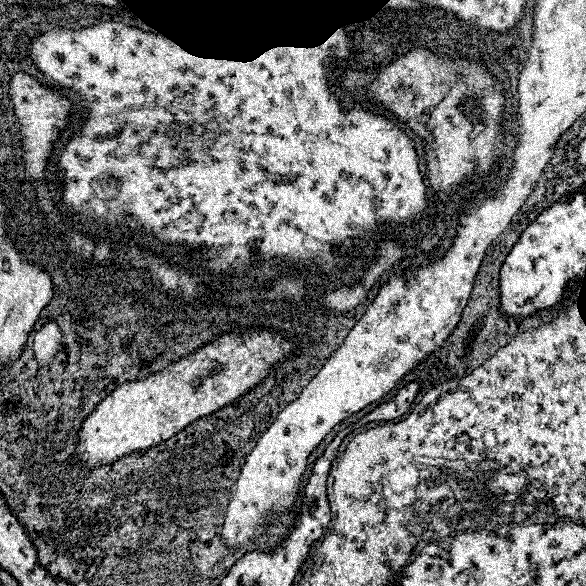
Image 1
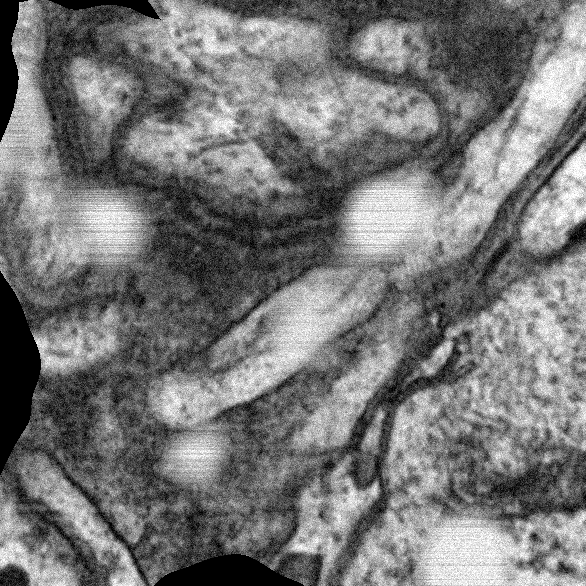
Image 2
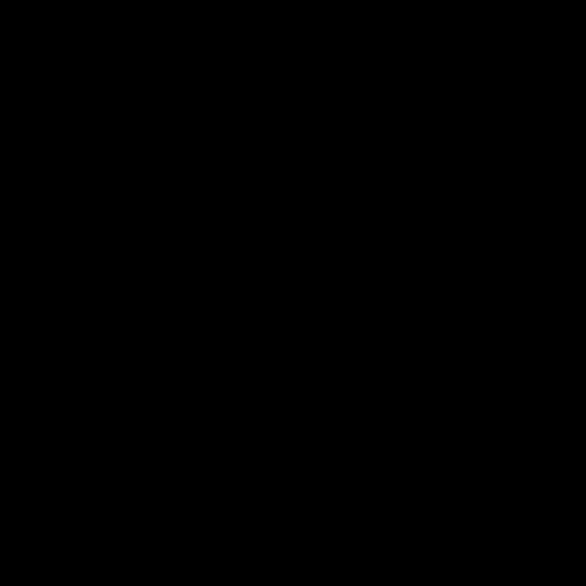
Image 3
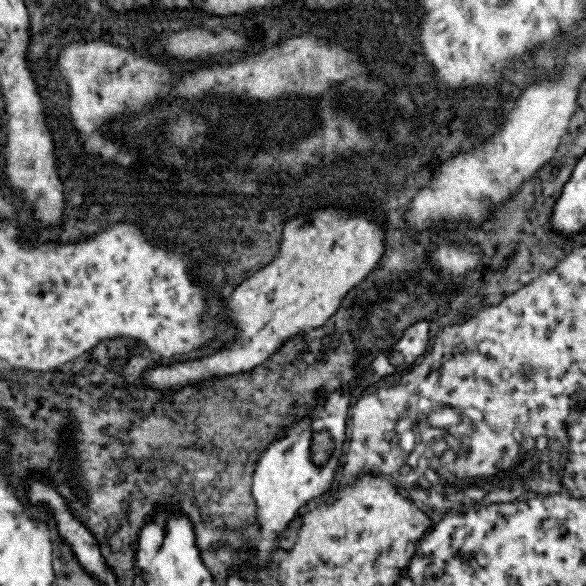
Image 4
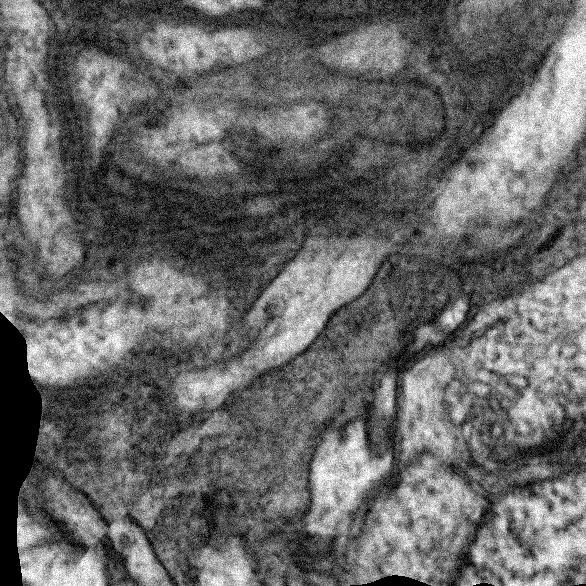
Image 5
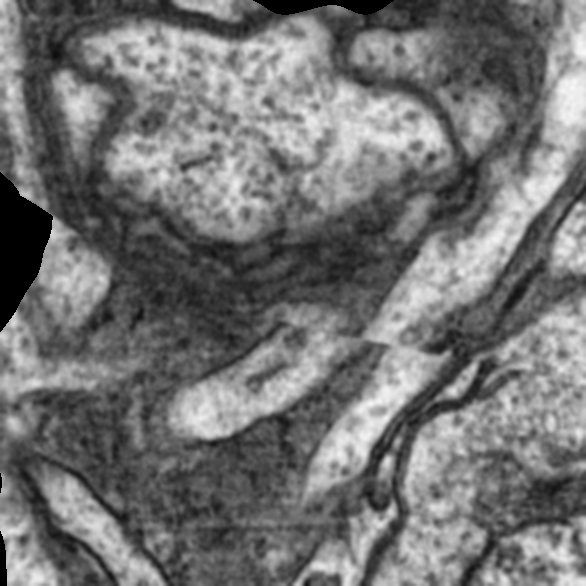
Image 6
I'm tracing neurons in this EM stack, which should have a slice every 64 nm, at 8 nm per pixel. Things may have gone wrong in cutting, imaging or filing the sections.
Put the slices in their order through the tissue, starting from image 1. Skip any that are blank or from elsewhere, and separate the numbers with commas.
1, 6, 2, 5, 4

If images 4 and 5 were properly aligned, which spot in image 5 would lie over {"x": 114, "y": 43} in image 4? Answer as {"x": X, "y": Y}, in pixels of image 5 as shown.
{"x": 128, "y": 51}

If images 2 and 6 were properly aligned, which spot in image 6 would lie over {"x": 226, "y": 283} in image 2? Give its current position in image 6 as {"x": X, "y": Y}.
{"x": 218, "y": 295}

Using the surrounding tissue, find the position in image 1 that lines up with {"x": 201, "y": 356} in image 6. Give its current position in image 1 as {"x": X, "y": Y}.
{"x": 144, "y": 358}

